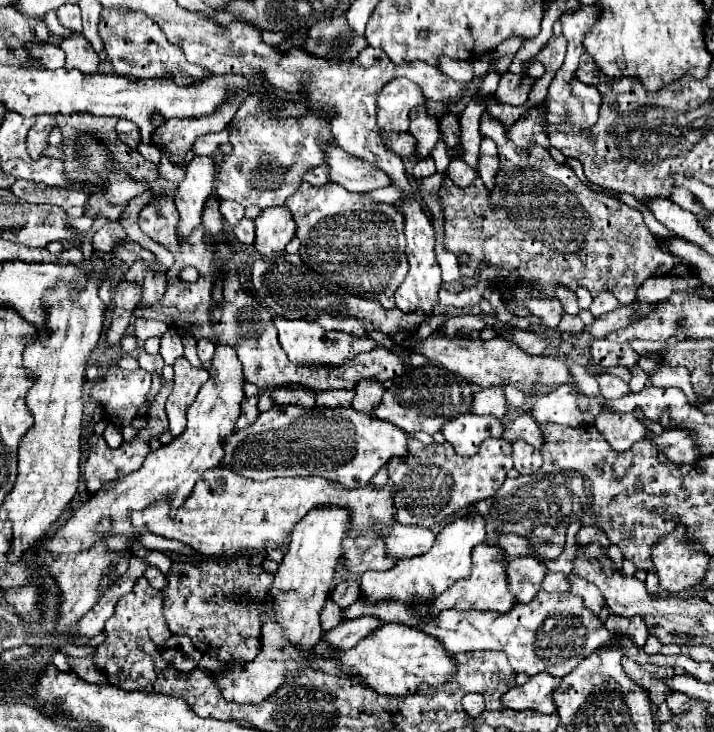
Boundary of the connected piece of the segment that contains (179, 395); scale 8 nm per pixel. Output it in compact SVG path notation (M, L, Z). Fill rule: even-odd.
M184 356L174 362L174 390L166 400L166 414L170 420L170 432L180 436L186 426L186 406L194 402L202 384L210 378L208 370L192 366Z

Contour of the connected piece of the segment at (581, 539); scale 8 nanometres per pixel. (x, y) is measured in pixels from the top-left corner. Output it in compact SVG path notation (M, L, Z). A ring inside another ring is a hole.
M588 526L588 528L580 528L580 532L578 532L578 536L576 536L576 542L578 542L578 546L580 546L580 548L586 548L586 546L594 544L594 546L602 548L604 552L608 552L608 546L610 546L610 542L608 542L606 534L604 534L602 530L594 528L594 526ZM596 538L600 540L600 544L596 542Z

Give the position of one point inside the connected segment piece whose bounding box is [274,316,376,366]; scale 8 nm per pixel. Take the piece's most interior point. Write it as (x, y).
(303, 341)

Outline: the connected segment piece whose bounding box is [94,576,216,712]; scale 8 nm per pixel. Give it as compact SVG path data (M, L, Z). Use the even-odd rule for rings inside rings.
M144 576L138 578L134 588L118 600L114 616L104 624L102 632L106 640L98 646L94 662L104 668L108 680L122 690L152 690L152 694L174 694L192 704L192 710L196 712L196 694L192 694L192 690L196 690L196 682L212 682L212 686L216 686L216 682L202 668L186 674L176 672L172 666L164 664L164 660L160 658L160 648L170 636L170 630L164 622L162 602L164 594L152 588Z

